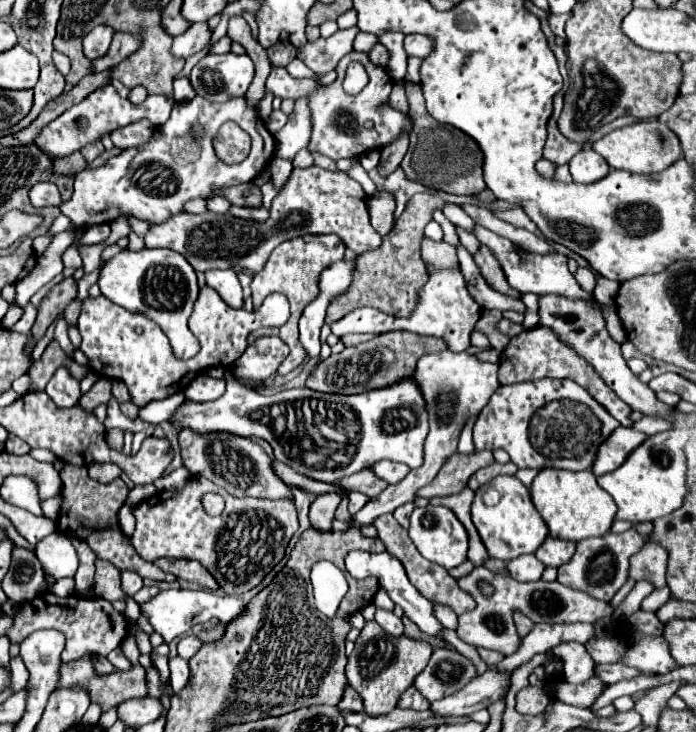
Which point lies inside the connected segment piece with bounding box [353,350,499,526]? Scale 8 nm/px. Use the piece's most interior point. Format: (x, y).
(468, 384)

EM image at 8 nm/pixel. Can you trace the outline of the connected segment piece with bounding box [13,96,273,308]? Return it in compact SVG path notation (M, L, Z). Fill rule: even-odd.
M195 96L193 100L185 104L183 102L175 104L169 120L155 128L155 134L145 146L123 150L119 156L107 160L103 166L95 170L87 168L77 174L75 192L71 200L61 199L61 204L58 206L65 216L71 218L73 226L67 232L57 234L51 246L45 250L45 254L39 256L39 264L33 268L33 274L17 282L17 294L15 294L13 304L17 304L19 308L27 306L31 296L41 286L45 286L49 280L53 280L57 274L63 272L61 254L73 244L75 228L107 224L121 214L139 218L155 226L167 220L169 216L183 212L185 204L193 198L209 200L221 188L249 182L271 158L273 154L269 154L269 134L267 134L265 122L259 118L259 108L251 106L245 96L233 98L223 104L215 104L205 98ZM227 120L237 120L237 124L241 124L241 128L249 132L249 136L253 138L251 154L241 164L225 164L217 160L217 154L213 150L213 138L219 126ZM187 124L205 124L203 138L193 138L191 134L187 134Z

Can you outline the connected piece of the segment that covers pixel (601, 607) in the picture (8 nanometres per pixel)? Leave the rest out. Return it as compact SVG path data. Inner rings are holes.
M477 566L477 568L473 568L471 574L467 574L463 578L457 578L457 584L459 584L461 590L471 594L473 600L477 602L477 606L471 612L465 612L465 614L459 616L457 636L467 644L483 646L483 648L501 652L503 656L515 654L517 648L521 646L521 636L517 634L515 622L513 622L513 612L515 610L519 610L521 614L527 614L535 622L547 622L547 624L595 622L597 618L601 618L601 614L605 614L605 610L609 610L607 602L593 600L585 592L577 592L573 588L567 588L567 586L559 584L559 582L545 582L545 580L517 582L515 578L511 578L509 572L493 574L491 570L483 568L483 566ZM479 580L487 580L489 584L493 584L495 594L491 598L485 598L477 590Z

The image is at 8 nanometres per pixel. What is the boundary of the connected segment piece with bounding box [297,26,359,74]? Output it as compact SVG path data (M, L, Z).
M345 28L337 30L329 38L319 38L315 42L307 42L303 48L299 48L297 58L301 58L311 70L315 72L329 72L337 66L337 62L353 50L353 40L359 34L359 28Z

